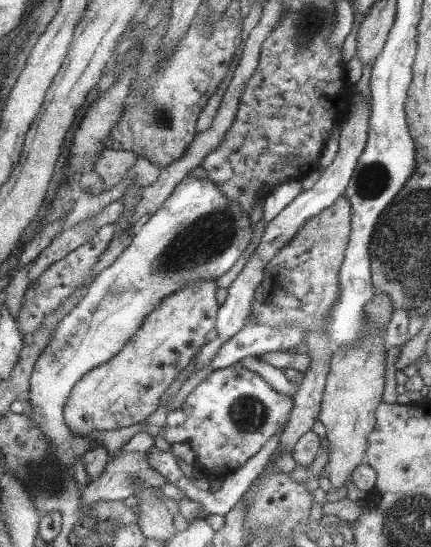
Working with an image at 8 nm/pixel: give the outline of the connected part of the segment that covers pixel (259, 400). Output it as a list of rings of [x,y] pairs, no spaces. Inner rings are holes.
[[[236,362],[214,370],[190,391],[180,409],[186,416],[178,427],[164,427],[165,446],[188,443],[196,462],[209,474],[224,479],[233,470],[250,460],[276,433],[286,425],[294,405],[291,397],[276,393],[256,372]]]

